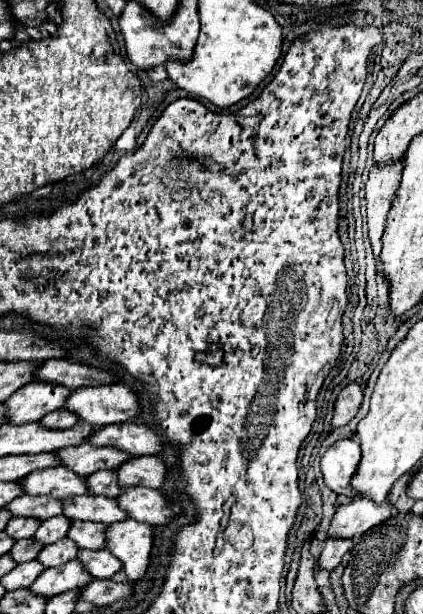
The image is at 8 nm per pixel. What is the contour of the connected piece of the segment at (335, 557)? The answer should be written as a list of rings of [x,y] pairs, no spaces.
[[[327,538],[325,540],[325,546],[321,550],[321,556],[319,556],[319,564],[321,568],[325,570],[333,570],[341,564],[343,556],[351,550],[353,546],[353,540],[341,540],[341,538]]]

